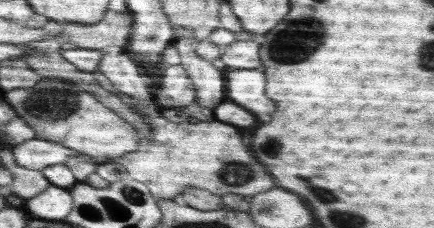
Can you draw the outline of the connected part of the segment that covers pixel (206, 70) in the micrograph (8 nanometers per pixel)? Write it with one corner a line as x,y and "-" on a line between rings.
183,35
177,39
177,49
181,53
181,65
185,67
189,79
195,85
197,91
197,103
203,109
215,109
221,99
225,99
225,77
223,77
222,70
213,67
213,63
201,59
193,47
191,47
193,37
191,35

